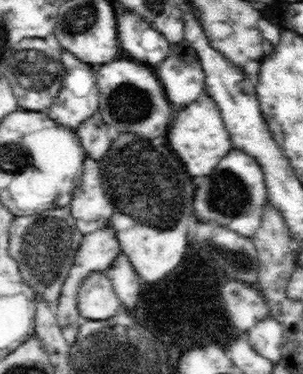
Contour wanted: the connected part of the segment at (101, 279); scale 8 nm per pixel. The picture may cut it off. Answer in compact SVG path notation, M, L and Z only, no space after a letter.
M92 272L79 288L77 309L86 320L106 320L122 308L123 304L105 272Z

